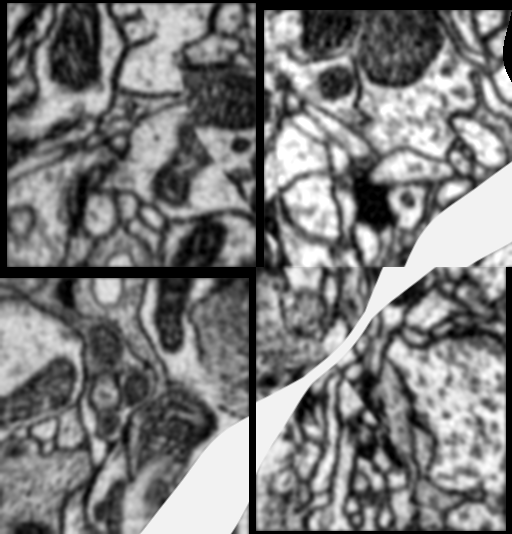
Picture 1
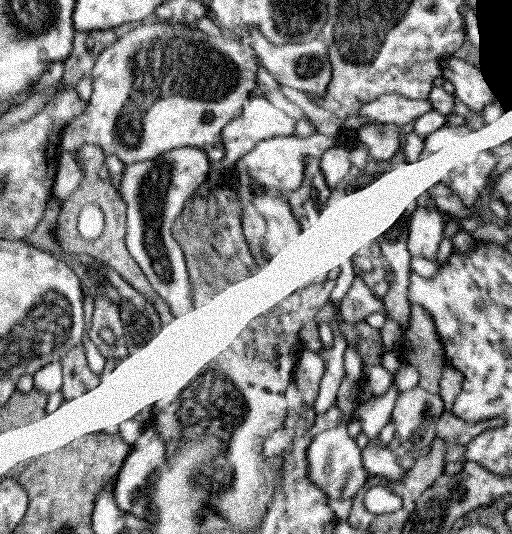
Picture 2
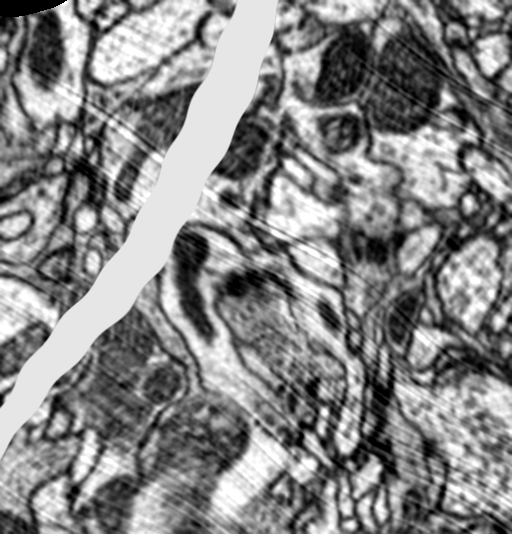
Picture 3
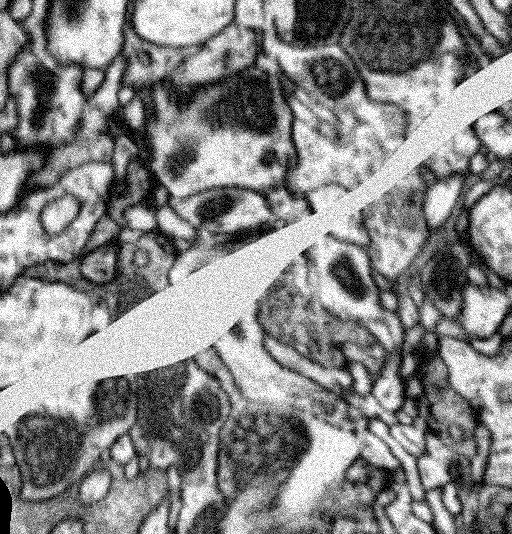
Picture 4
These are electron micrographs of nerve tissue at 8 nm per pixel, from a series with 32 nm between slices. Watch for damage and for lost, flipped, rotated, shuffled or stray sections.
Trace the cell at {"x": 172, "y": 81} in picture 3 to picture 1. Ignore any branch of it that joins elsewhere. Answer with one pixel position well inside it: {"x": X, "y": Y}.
{"x": 214, "y": 50}

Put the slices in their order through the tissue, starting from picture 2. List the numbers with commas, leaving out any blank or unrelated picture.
2, 1, 3, 4

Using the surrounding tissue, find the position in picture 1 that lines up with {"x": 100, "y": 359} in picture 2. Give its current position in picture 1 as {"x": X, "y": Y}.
{"x": 94, "y": 416}

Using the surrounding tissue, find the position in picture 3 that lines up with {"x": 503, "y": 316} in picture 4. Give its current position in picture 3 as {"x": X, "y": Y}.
{"x": 440, "y": 353}

